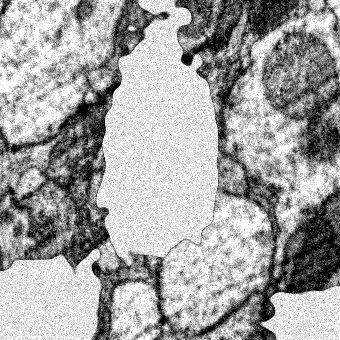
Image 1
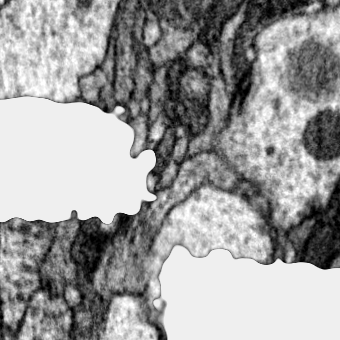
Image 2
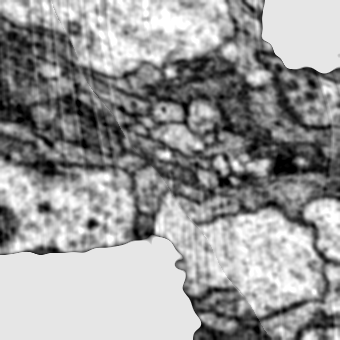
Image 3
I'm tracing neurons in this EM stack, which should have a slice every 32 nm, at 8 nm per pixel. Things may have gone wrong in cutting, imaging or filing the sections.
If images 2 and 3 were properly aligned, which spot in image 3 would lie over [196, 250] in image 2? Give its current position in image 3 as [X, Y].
[237, 255]

